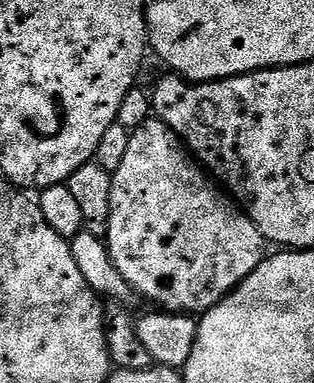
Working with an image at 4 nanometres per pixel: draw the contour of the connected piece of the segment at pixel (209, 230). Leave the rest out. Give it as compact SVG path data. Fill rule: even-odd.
M158 119L131 130L121 167L111 175L107 250L132 290L175 315L202 315L230 295L265 256L261 231L196 162L179 134Z

